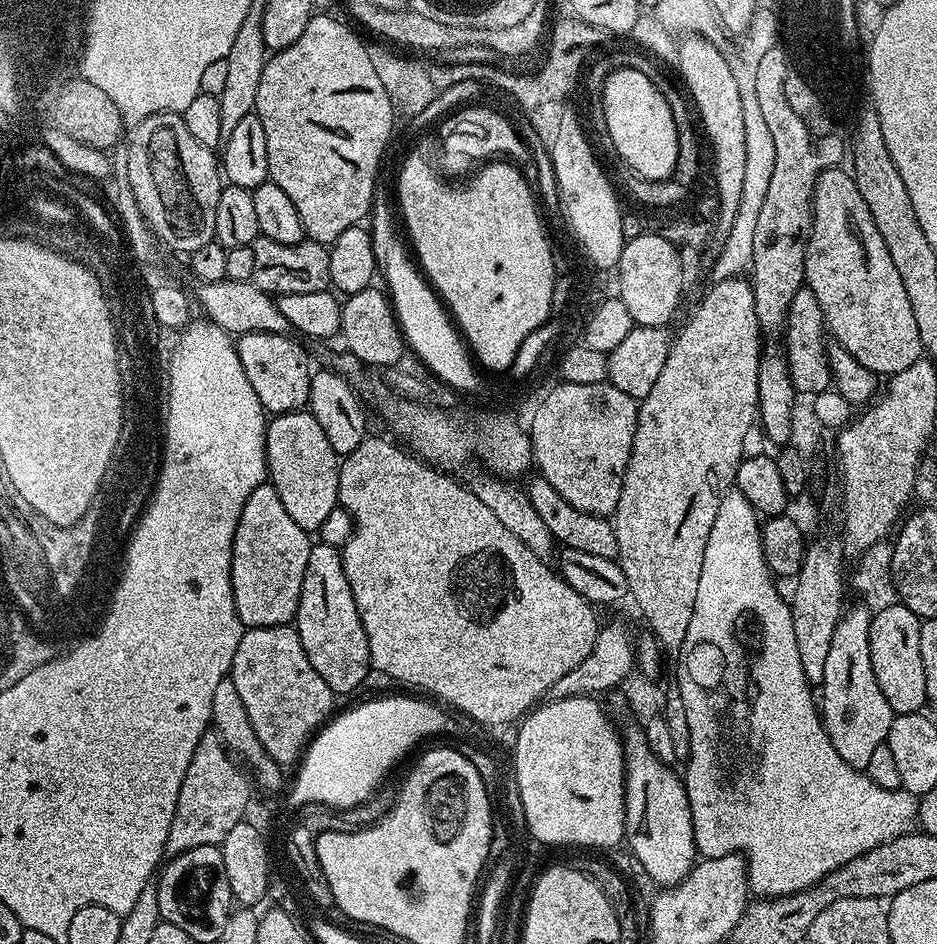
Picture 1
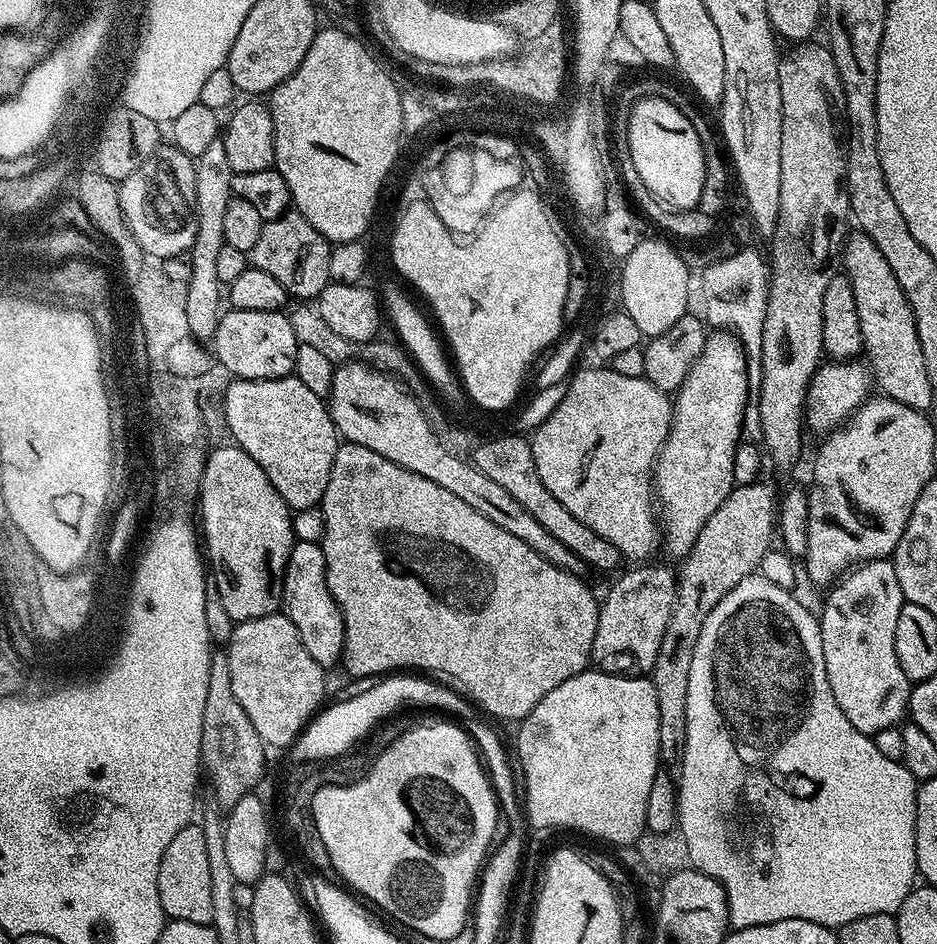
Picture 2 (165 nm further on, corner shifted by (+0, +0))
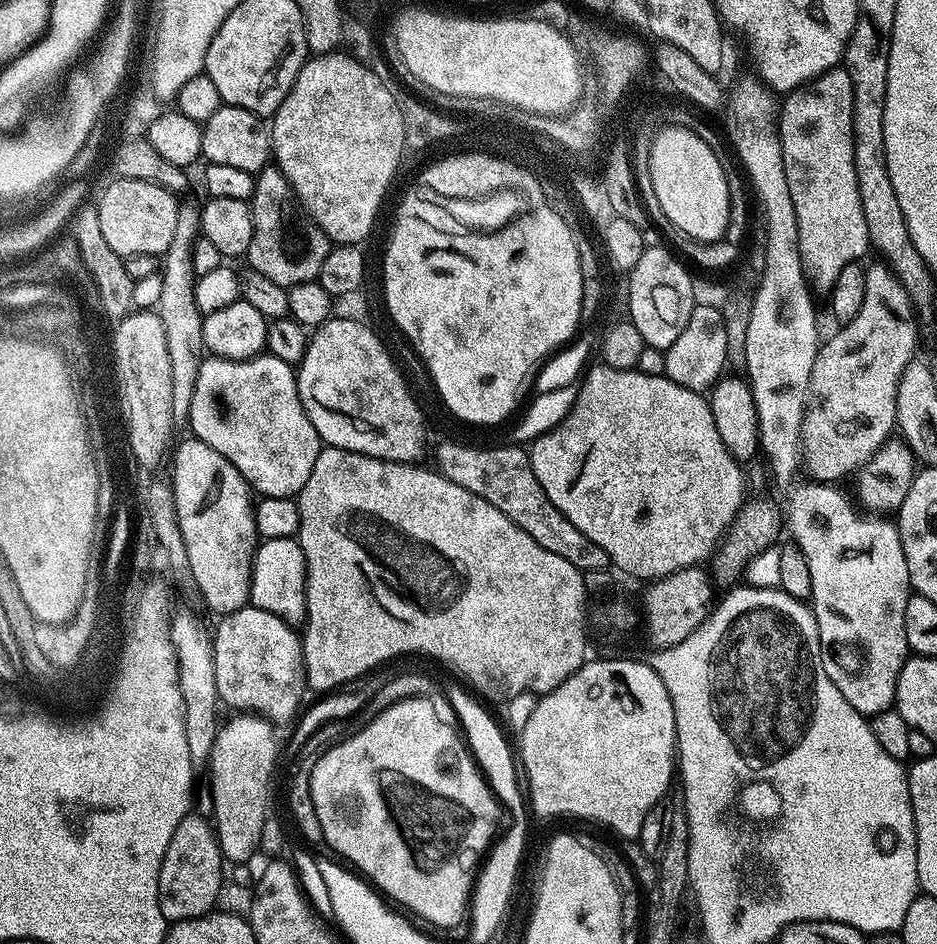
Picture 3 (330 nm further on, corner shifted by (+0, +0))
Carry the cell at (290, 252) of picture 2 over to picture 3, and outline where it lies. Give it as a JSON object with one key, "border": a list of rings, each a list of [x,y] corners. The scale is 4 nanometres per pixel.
{"border":[[[269,166],[259,172],[250,203],[254,218],[254,238],[246,253],[246,260],[252,263],[249,265],[287,289],[307,280],[316,280],[322,270],[322,262],[326,262],[326,254],[334,244],[308,215],[292,184],[279,167]]]}

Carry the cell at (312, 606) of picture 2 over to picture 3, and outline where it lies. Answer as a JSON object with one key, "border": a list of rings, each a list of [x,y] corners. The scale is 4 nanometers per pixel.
{"border":[[[287,536],[277,540],[264,540],[252,557],[251,607],[261,608],[270,614],[280,616],[293,626],[303,625],[308,615],[304,593],[305,578],[306,562],[299,539]]]}

